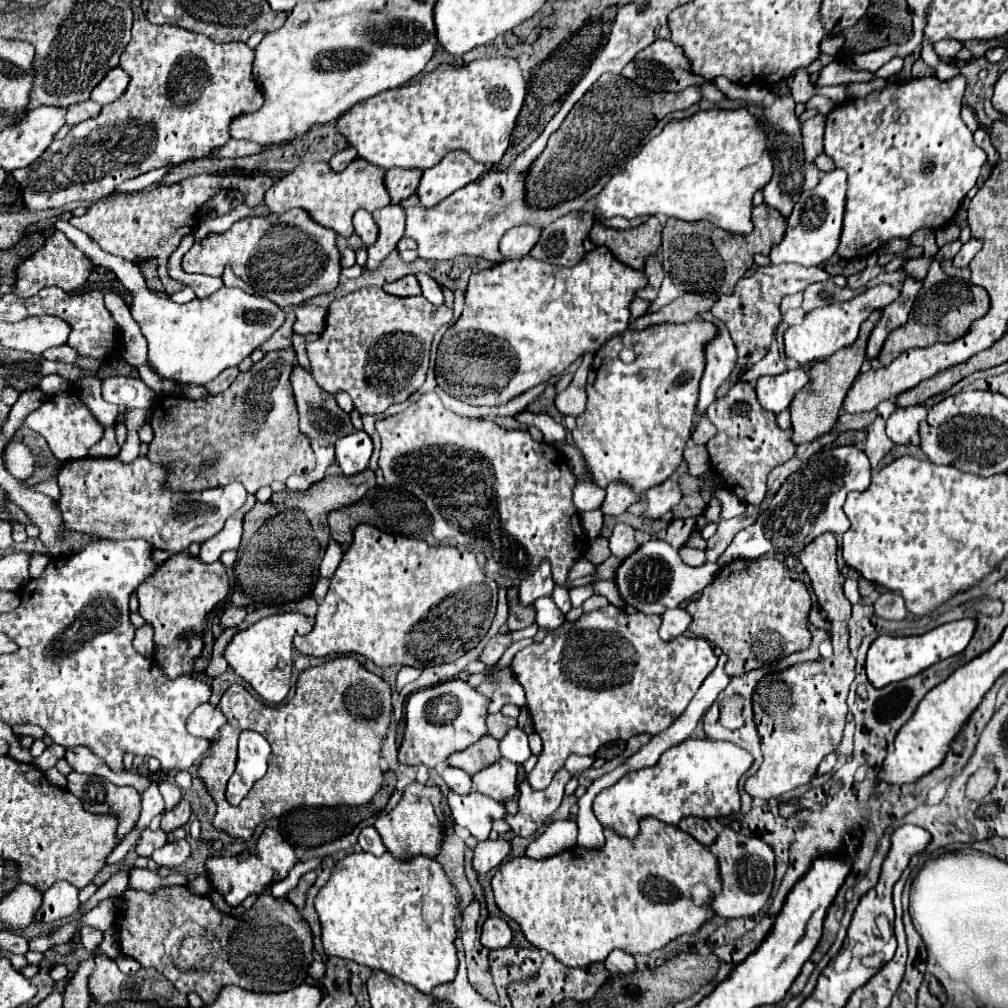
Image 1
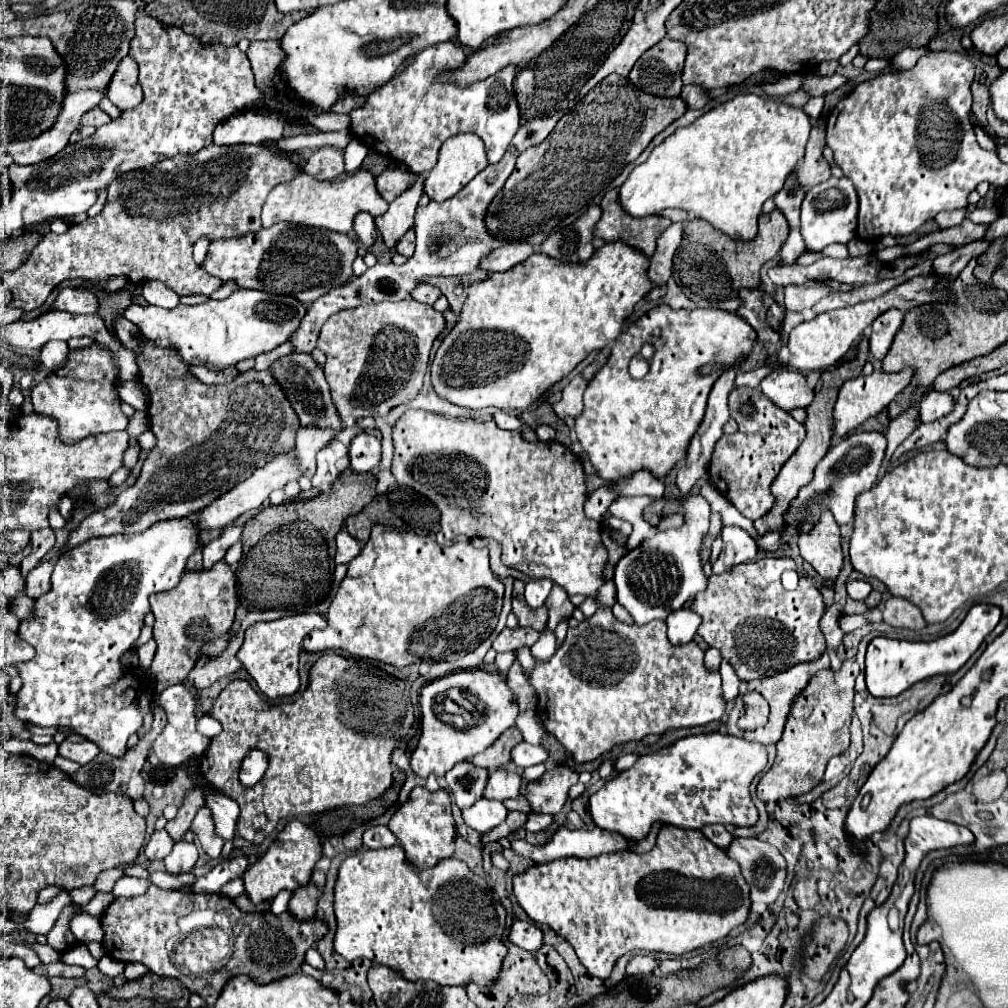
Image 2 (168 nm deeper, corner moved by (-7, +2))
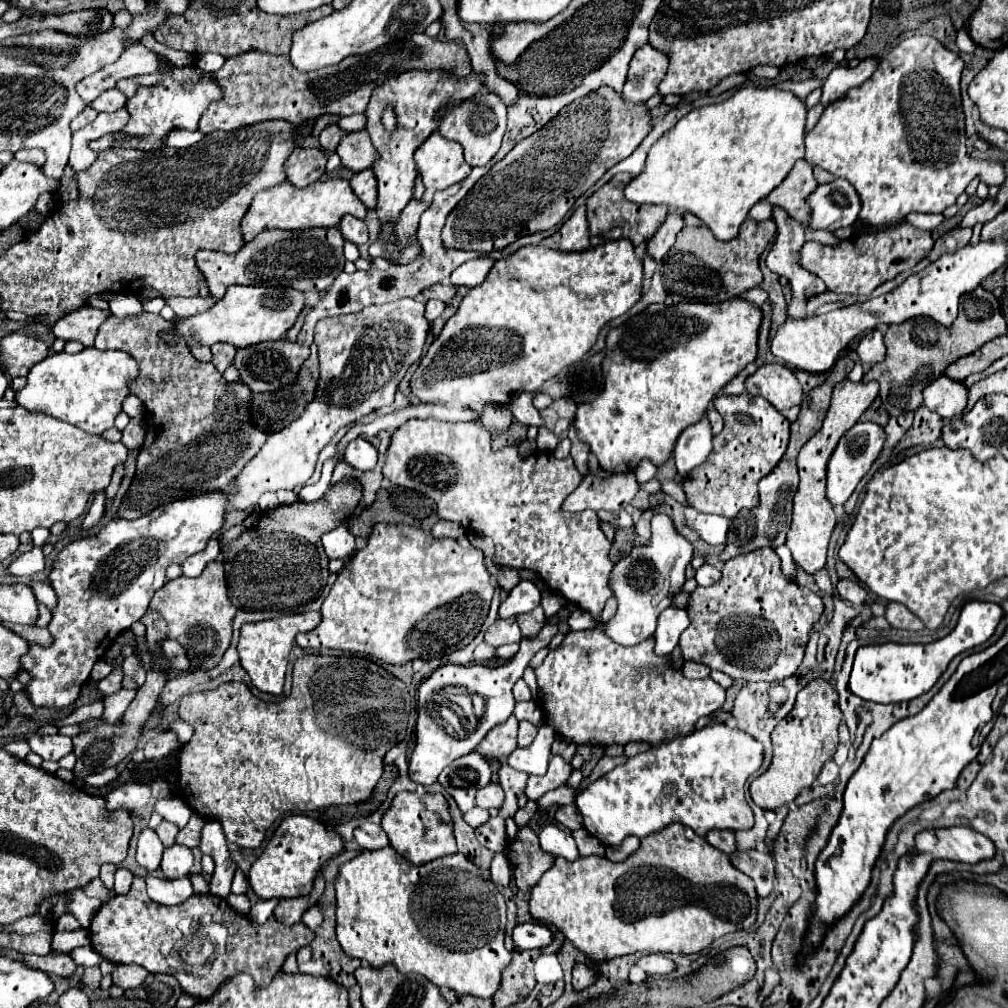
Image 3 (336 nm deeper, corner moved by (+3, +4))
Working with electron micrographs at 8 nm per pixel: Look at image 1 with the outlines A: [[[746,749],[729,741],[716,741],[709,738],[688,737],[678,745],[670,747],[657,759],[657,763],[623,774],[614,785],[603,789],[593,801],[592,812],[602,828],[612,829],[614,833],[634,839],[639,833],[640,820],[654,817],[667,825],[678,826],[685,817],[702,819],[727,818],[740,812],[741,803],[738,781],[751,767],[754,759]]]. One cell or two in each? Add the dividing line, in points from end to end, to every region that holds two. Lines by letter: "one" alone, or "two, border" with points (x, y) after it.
A: one

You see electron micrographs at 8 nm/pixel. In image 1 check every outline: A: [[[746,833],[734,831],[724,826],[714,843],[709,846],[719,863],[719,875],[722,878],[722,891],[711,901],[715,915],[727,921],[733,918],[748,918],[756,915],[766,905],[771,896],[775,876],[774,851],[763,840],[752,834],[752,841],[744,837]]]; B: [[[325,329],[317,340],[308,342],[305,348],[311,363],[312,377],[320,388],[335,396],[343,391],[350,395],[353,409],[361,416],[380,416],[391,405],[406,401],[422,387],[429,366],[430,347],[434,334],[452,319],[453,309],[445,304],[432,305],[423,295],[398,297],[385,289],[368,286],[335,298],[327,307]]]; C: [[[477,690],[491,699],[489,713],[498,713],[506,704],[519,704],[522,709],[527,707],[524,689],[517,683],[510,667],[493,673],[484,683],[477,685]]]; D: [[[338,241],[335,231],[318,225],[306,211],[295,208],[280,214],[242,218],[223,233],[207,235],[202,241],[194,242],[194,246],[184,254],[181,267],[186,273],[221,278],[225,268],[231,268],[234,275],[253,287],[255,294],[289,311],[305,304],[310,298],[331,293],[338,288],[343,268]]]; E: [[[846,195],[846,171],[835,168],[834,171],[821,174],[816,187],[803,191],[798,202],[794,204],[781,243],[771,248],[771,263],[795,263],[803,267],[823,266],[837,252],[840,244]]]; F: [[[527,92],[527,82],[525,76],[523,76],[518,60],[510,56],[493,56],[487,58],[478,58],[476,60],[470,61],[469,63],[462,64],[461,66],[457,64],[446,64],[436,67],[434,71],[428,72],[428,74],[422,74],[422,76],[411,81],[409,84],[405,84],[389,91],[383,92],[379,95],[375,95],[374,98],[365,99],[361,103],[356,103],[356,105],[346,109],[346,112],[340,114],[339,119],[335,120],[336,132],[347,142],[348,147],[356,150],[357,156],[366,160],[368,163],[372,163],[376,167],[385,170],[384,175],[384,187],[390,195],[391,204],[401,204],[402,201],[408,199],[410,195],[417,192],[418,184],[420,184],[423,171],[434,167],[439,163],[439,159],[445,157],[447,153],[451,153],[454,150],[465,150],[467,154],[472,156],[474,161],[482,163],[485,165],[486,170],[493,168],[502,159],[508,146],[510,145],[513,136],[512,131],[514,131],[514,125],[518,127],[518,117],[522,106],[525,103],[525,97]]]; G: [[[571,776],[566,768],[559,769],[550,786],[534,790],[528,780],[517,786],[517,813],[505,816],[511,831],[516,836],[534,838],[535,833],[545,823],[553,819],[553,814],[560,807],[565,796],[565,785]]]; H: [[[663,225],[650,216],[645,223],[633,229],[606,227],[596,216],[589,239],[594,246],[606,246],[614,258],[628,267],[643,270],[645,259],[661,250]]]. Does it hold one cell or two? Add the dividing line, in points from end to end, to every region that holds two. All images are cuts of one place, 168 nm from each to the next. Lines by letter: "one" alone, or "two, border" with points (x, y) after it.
A: one
B: one
C: one
D: one
E: one
F: two, border (385, 170), (393, 167), (402, 167), (419, 169), (422, 172)
G: one
H: one

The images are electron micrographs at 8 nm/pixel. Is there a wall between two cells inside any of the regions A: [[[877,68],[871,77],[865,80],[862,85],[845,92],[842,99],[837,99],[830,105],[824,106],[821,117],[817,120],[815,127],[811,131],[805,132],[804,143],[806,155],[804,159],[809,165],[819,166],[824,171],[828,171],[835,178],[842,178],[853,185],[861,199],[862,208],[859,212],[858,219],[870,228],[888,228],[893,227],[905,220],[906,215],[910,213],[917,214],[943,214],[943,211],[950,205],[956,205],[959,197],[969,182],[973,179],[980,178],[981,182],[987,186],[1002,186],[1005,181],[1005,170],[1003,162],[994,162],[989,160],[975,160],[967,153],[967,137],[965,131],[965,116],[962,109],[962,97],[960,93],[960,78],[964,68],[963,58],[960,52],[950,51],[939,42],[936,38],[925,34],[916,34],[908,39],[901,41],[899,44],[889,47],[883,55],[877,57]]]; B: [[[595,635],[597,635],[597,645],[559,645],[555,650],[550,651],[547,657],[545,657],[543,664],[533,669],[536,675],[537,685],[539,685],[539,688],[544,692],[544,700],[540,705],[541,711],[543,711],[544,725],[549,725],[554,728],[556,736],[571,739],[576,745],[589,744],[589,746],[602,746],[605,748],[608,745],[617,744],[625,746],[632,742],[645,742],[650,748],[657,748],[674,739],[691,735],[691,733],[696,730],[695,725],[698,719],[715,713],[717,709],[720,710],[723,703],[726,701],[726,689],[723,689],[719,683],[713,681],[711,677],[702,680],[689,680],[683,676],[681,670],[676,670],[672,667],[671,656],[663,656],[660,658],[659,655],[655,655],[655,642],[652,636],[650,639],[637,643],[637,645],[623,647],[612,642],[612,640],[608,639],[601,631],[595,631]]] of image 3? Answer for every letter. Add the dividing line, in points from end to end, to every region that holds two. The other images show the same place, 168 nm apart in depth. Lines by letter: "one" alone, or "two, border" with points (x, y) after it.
A: one
B: one

